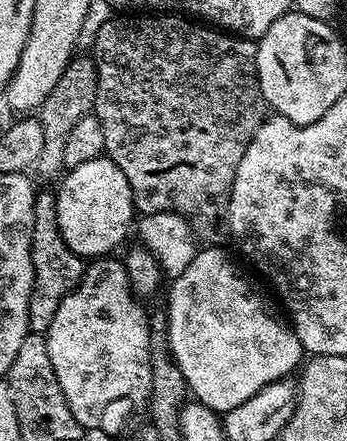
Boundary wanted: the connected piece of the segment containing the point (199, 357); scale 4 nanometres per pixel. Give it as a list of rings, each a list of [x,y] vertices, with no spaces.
[[[198,249],[171,285],[169,351],[186,378],[188,393],[218,415],[239,408],[243,400],[251,400],[267,384],[290,377],[302,365],[301,342],[292,325],[273,315],[264,296],[241,275],[227,251]]]

